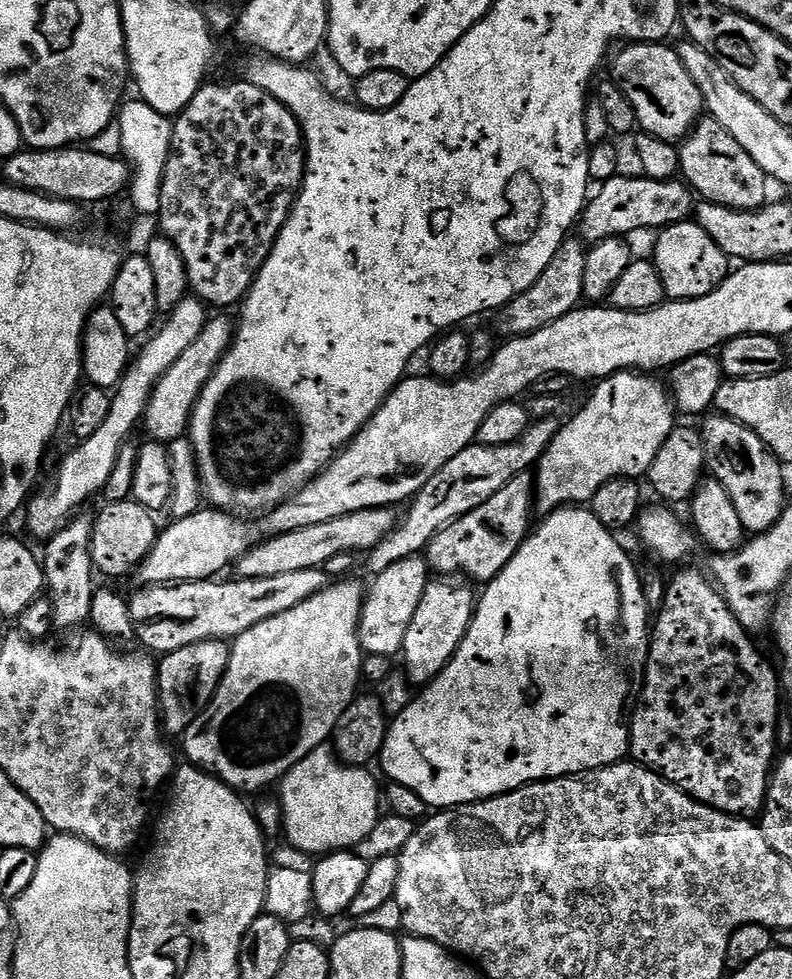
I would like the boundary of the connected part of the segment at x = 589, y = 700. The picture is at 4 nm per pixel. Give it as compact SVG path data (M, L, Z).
M569 506L559 509L551 514L545 515L544 520L540 524L540 529L533 531L528 539L524 541L514 558L510 558L510 562L502 569L492 580L487 581L488 588L479 597L476 612L472 616L472 621L468 627L466 638L462 638L462 642L458 646L458 650L454 654L454 658L442 670L442 674L438 674L438 678L433 680L431 684L423 689L421 694L413 695L412 701L406 706L406 710L402 710L402 714L398 714L388 725L388 733L386 734L386 742L384 748L380 751L378 764L384 767L384 772L389 777L391 783L401 784L402 786L410 786L410 790L414 790L414 794L418 794L418 798L422 798L422 802L426 802L429 809L447 810L457 808L459 804L475 804L477 800L488 800L491 796L504 796L507 792L514 791L515 788L525 788L527 784L537 784L540 780L558 780L561 776L578 776L595 772L598 768L606 768L610 764L621 763L629 755L630 752L630 709L635 705L641 688L644 686L644 668L648 665L648 645L650 643L650 613L647 608L645 595L643 594L643 582L641 573L636 573L636 568L632 565L630 557L624 553L624 548L619 544L617 537L608 531L606 526L602 526L602 522L598 522L598 518L594 518L594 514L584 506Z

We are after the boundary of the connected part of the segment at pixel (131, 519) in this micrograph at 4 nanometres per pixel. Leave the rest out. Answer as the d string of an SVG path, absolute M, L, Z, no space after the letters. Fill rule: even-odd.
M131 498L116 500L113 504L108 504L100 513L95 513L92 525L92 561L97 573L104 576L124 576L127 572L135 573L140 564L150 554L150 550L156 545L158 527L156 528L157 517L148 511L146 506L142 506L138 501Z

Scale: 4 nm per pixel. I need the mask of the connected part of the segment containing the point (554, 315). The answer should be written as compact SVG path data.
M565 239L563 246L550 258L550 266L542 270L538 282L530 286L521 296L516 296L510 303L504 305L500 316L500 328L505 337L525 336L531 332L537 332L539 328L545 328L550 322L562 318L573 312L581 301L584 300L582 290L582 270L586 270L586 244L583 239Z

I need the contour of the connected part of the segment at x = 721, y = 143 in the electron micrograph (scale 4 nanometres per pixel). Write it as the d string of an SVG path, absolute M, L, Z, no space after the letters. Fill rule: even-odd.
M701 119L679 145L680 176L700 200L709 200L739 212L753 212L764 207L769 199L770 181L764 171L734 142L732 135L717 120Z

